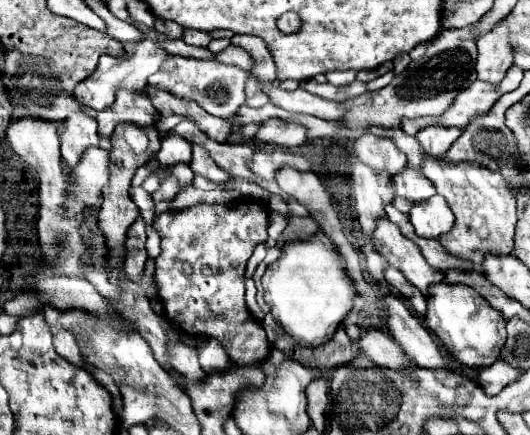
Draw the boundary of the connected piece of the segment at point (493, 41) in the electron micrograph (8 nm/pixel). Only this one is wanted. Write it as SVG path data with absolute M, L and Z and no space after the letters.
M496 23L490 31L476 37L478 45L478 61L476 71L480 81L498 83L508 67L512 67L512 45L510 45L510 31L506 25Z

